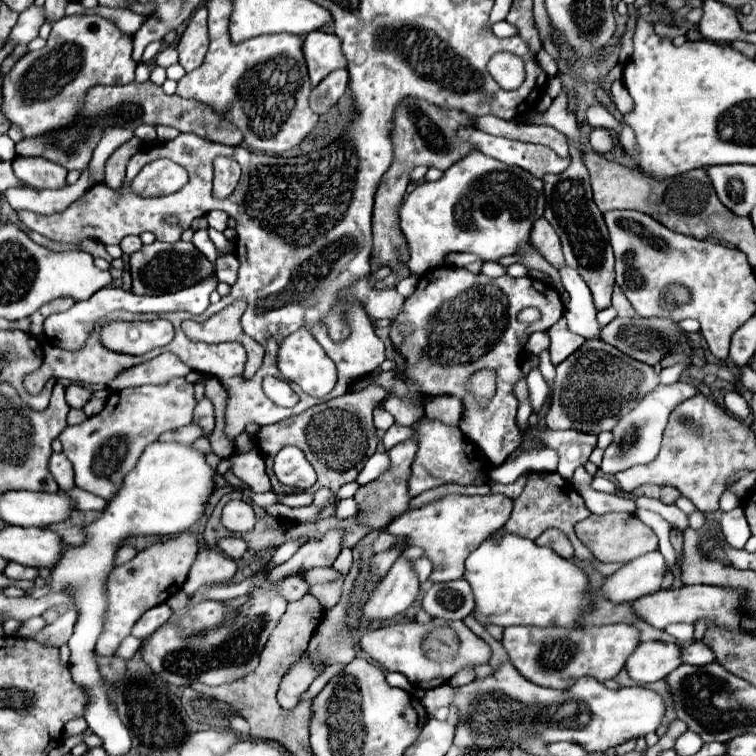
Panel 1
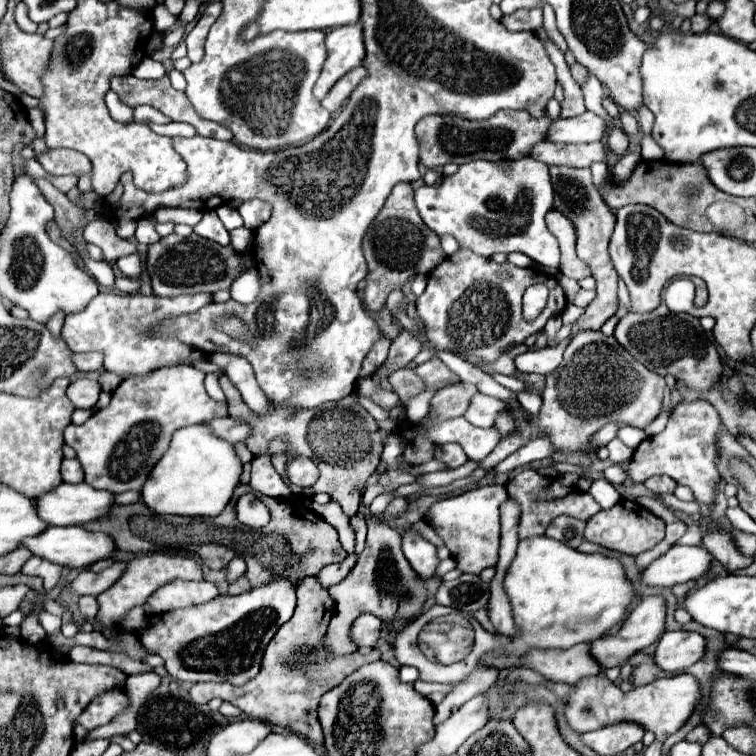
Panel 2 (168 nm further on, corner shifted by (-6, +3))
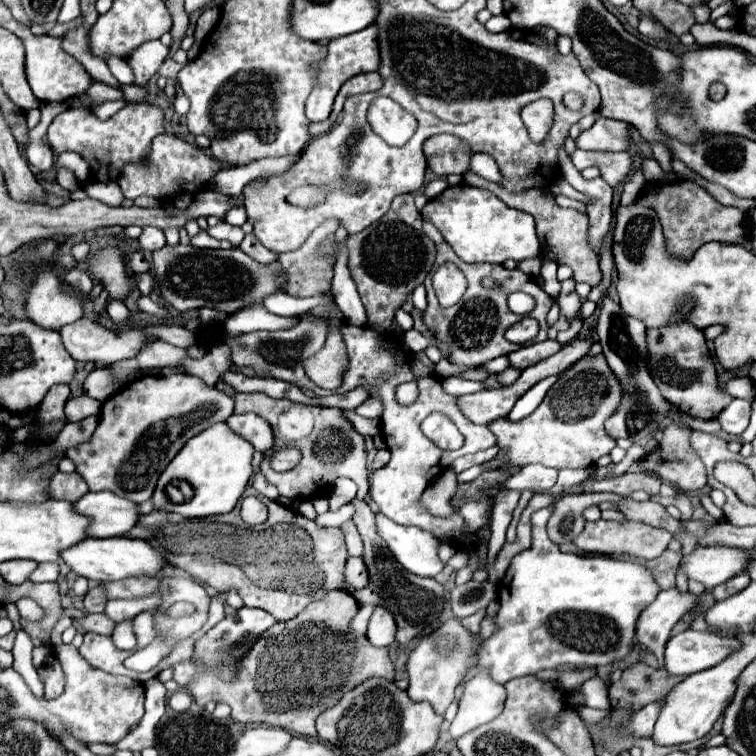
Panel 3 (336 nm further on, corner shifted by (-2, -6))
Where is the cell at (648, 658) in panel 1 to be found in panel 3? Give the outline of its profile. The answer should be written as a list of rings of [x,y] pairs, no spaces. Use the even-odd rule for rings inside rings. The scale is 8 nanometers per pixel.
[[[684,631],[666,643],[664,669],[670,675],[692,675],[718,665],[726,659],[738,641],[712,631]]]

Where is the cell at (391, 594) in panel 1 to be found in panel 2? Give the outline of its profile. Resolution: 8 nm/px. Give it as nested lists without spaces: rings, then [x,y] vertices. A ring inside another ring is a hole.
[[[406,528],[402,532],[402,552],[412,564],[412,568],[420,574],[420,578],[434,576],[434,570],[440,562],[436,556],[436,546],[432,546],[428,540],[416,534],[412,528]]]

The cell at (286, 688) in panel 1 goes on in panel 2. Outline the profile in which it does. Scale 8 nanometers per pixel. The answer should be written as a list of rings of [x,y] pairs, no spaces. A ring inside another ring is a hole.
[[[372,514],[366,516],[366,524],[368,524],[366,548],[358,556],[356,566],[340,584],[328,588],[338,608],[336,618],[332,618],[326,634],[326,646],[332,654],[352,654],[358,650],[358,646],[350,638],[350,626],[360,614],[386,616],[386,622],[412,620],[420,614],[428,598],[426,582],[412,570],[412,566],[408,564],[400,550],[400,534],[394,528],[390,528],[384,520]]]

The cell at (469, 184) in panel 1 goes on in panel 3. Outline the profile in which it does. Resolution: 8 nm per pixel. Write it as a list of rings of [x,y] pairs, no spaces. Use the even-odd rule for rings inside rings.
[[[466,183],[448,187],[442,195],[428,201],[422,209],[422,215],[432,221],[432,225],[442,233],[446,243],[454,249],[454,253],[466,263],[504,263],[506,259],[522,261],[522,259],[540,259],[542,269],[540,275],[546,281],[546,293],[556,297],[560,293],[560,283],[556,281],[558,265],[540,255],[540,243],[536,237],[536,227],[532,215],[512,209],[502,203],[488,189],[472,187]]]

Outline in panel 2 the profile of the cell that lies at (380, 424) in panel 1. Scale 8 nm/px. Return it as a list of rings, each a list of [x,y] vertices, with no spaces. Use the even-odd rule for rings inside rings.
[[[353,392],[358,397],[360,404],[376,419],[384,420],[389,417],[389,412],[381,408],[380,406],[370,402],[369,399]]]

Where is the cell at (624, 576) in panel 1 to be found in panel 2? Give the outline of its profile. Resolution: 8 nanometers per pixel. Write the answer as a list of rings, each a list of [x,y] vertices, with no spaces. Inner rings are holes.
[[[672,546],[642,574],[642,584],[674,586],[708,572],[714,556],[702,546]]]

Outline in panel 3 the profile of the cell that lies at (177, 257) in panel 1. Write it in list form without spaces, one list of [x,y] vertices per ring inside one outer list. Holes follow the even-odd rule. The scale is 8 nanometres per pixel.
[[[164,245],[152,255],[154,273],[160,285],[162,299],[174,307],[176,311],[188,309],[220,309],[224,313],[234,313],[242,307],[248,307],[256,301],[262,301],[266,295],[282,289],[280,265],[274,261],[270,265],[262,265],[252,257],[244,255],[244,251],[236,249],[198,249],[192,245]]]

